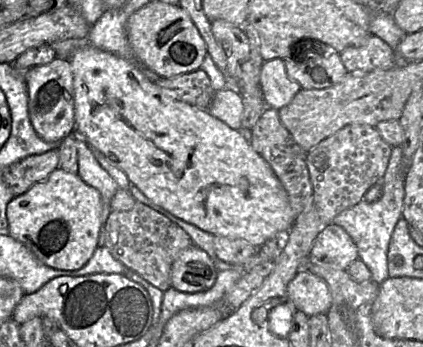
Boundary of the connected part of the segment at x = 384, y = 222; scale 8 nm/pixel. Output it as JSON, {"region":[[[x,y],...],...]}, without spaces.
{"region":[[[401,146],[392,147],[386,172],[379,183],[383,188],[383,195],[380,200],[368,203],[362,199],[355,206],[339,213],[332,223],[339,225],[349,234],[357,247],[359,259],[370,270],[372,280],[380,285],[389,278],[388,247],[397,221],[402,217],[406,168]]]}

